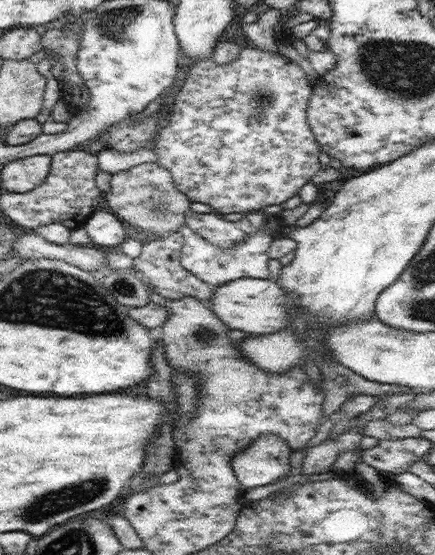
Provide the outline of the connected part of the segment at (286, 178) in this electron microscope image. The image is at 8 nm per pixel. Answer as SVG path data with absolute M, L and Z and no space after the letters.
M252 45L227 65L219 65L211 57L186 68L183 76L186 79L181 91L151 146L158 158L155 163L170 172L178 189L192 202L209 204L223 214L275 210L282 202L297 196L320 170L322 150L306 117L313 86L303 69L287 57Z

